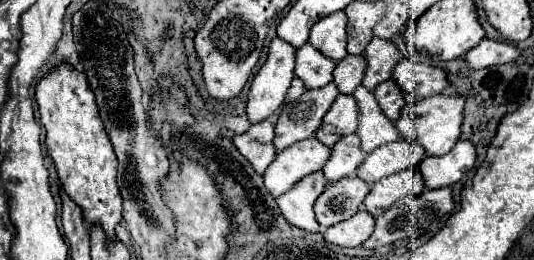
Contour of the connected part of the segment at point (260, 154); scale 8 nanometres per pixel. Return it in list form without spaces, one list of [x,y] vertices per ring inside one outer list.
[[[271,121],[255,123],[243,135],[233,137],[233,143],[239,149],[239,153],[243,153],[243,157],[251,161],[251,165],[257,169],[259,175],[263,175],[265,169],[275,159],[273,137],[275,137],[275,125]]]

